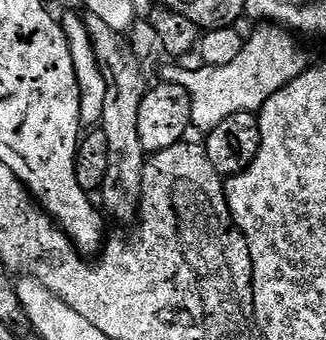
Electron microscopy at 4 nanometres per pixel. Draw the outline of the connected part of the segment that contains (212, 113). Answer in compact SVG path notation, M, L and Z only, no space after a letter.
M263 23L258 26L252 37L248 36L244 40L241 47L241 55L237 55L237 59L233 59L233 63L228 63L226 67L213 67L212 65L203 65L199 69L182 69L182 64L167 63L163 69L162 80L164 82L180 85L185 87L185 91L189 91L191 96L191 123L197 130L210 131L213 127L217 127L217 123L221 123L221 119L229 119L229 115L234 113L255 113L263 108L268 99L277 91L281 91L281 87L285 87L293 79L297 79L302 73L309 68L309 60L307 61L307 53L303 49L299 49L299 45L294 36L288 30L274 24Z

